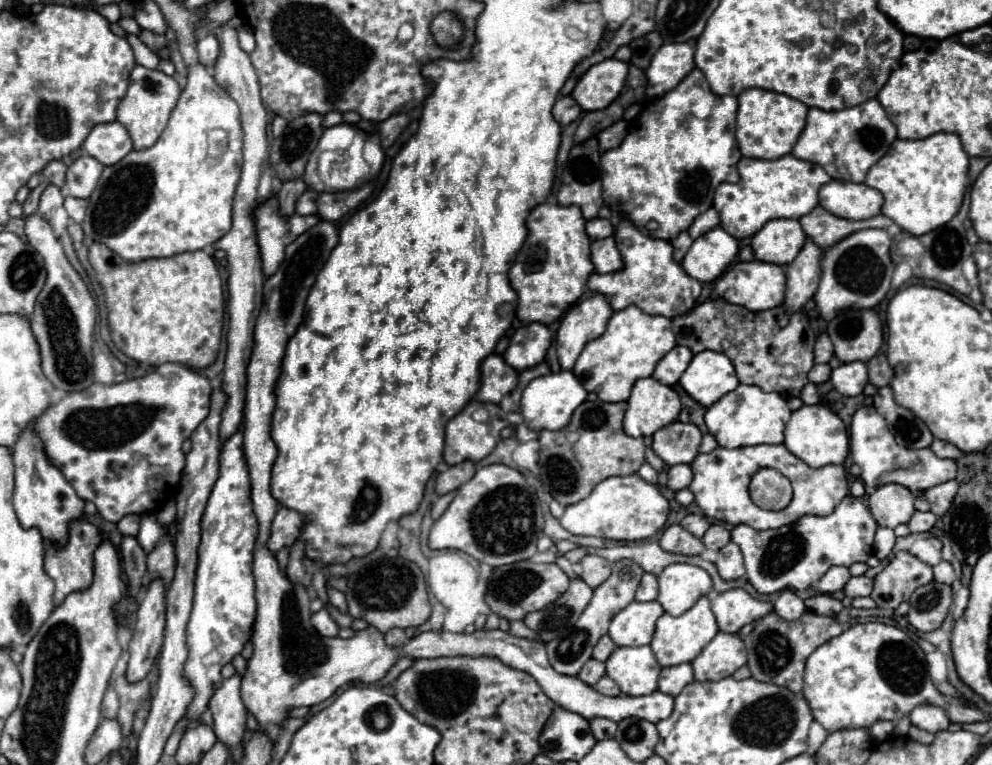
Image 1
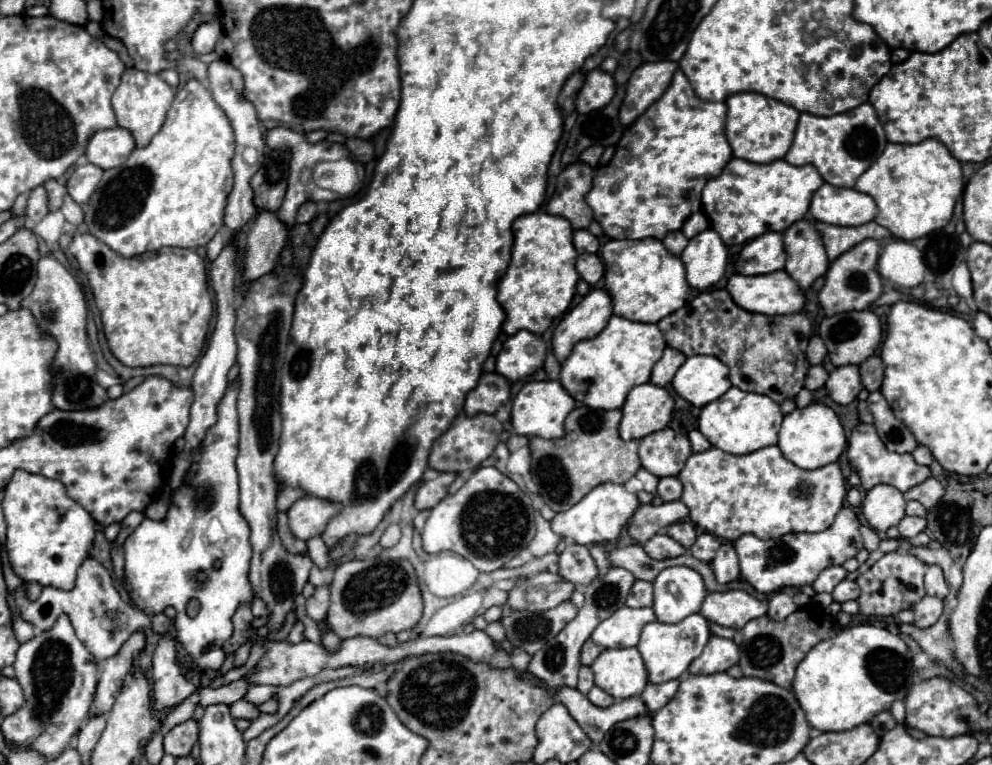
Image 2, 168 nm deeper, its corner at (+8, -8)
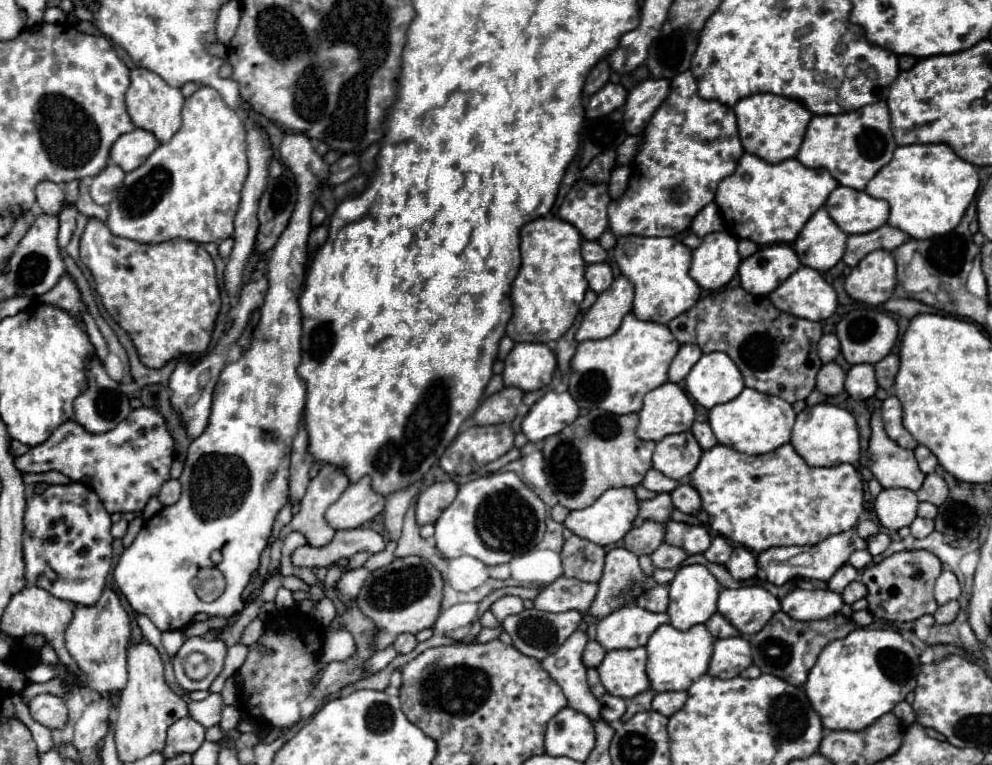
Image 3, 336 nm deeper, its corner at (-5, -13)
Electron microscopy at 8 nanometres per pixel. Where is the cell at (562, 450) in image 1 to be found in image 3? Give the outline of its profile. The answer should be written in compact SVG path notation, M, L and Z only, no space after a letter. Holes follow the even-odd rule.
M589 410L559 434L545 438L545 472L561 506L567 510L581 510L591 506L609 488L639 486L643 482L645 474L651 470L655 442L637 438L637 422L637 414L615 416L603 410Z

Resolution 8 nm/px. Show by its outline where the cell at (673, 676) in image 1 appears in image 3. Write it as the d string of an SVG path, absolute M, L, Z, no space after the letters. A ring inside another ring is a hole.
M657 692L653 698L653 710L663 716L671 716L683 708L685 700L687 692Z

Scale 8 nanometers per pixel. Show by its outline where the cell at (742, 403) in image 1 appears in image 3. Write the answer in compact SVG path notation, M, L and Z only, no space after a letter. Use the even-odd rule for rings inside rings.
M745 388L737 398L725 404L717 404L709 412L709 424L719 444L729 446L737 452L761 456L777 450L791 440L791 430L795 424L795 412L789 402L777 396L761 394L753 388Z

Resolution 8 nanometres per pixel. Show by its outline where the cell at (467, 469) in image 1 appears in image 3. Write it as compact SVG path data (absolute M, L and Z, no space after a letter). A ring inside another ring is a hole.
M453 480L435 482L429 488L425 488L417 500L417 522L419 524L435 522L439 514L455 500L457 490L459 486Z

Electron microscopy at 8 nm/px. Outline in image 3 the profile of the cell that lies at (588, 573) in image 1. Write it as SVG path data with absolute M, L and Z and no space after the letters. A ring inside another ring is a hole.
M571 536L561 550L561 560L565 576L583 582L599 582L603 574L605 550L589 540Z

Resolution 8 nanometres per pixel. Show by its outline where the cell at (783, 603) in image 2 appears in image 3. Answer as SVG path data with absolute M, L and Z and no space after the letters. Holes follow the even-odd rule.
M793 590L781 600L781 610L793 620L821 620L839 614L844 606L841 594L831 590Z

